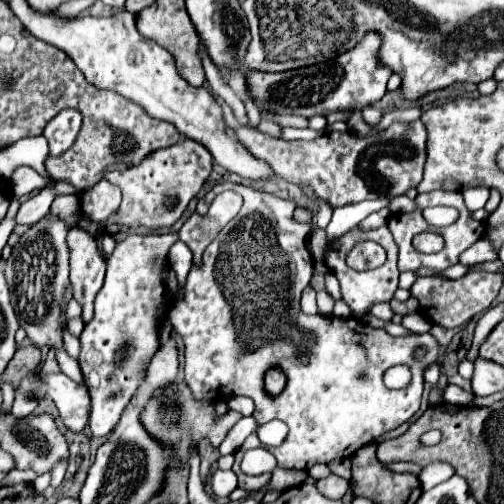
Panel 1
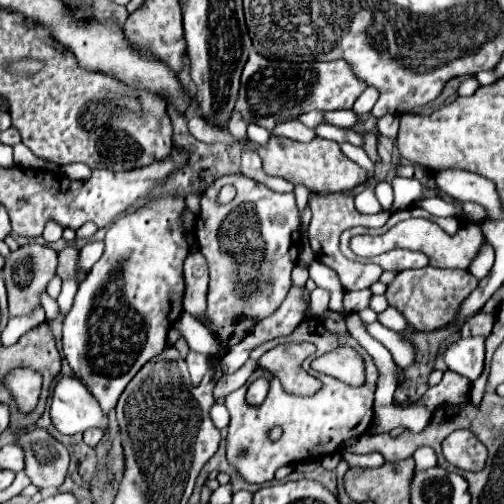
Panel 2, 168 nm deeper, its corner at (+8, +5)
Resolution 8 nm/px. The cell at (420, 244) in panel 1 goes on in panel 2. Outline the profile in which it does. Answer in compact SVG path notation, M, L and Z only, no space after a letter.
M408 219L398 223L396 227L392 227L388 233L380 235L380 237L370 237L370 235L356 235L350 239L350 249L358 255L358 257L376 257L384 251L390 251L394 247L402 247L402 249L410 249L410 251L422 251L430 257L430 265L437 268L449 269L468 269L472 257L476 255L476 251L480 249L480 245L484 243L484 235L480 231L480 227L476 223L468 223L466 227L462 227L456 235L446 235L436 223L428 221L428 219Z

